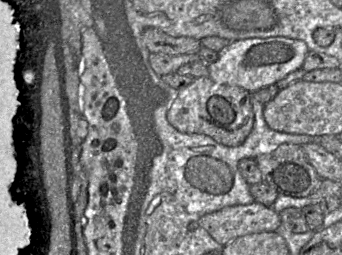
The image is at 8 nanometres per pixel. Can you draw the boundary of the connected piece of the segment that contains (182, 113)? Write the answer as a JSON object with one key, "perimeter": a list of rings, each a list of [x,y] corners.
{"perimeter":[[[208,76],[198,77],[178,91],[167,120],[181,133],[203,134],[222,145],[237,146],[248,137],[254,125],[252,94],[239,86],[218,84]]]}

